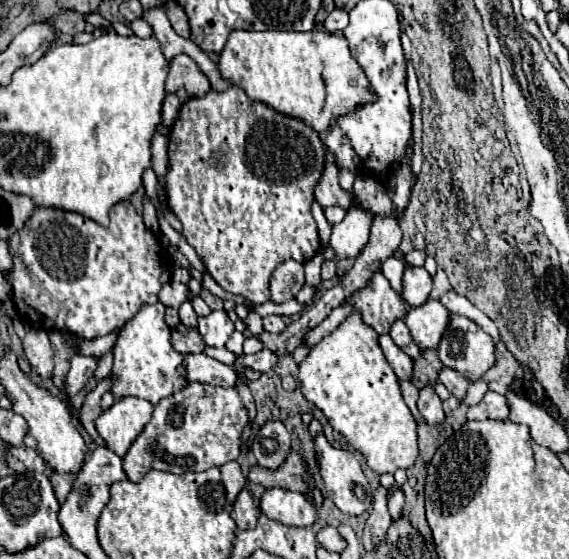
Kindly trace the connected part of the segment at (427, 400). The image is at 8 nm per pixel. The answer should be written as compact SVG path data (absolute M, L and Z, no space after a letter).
M426 386L424 390L420 390L420 398L418 398L418 410L422 414L422 418L436 426L440 422L444 422L444 412L442 412L442 402L438 398L438 394L434 392L432 386Z

